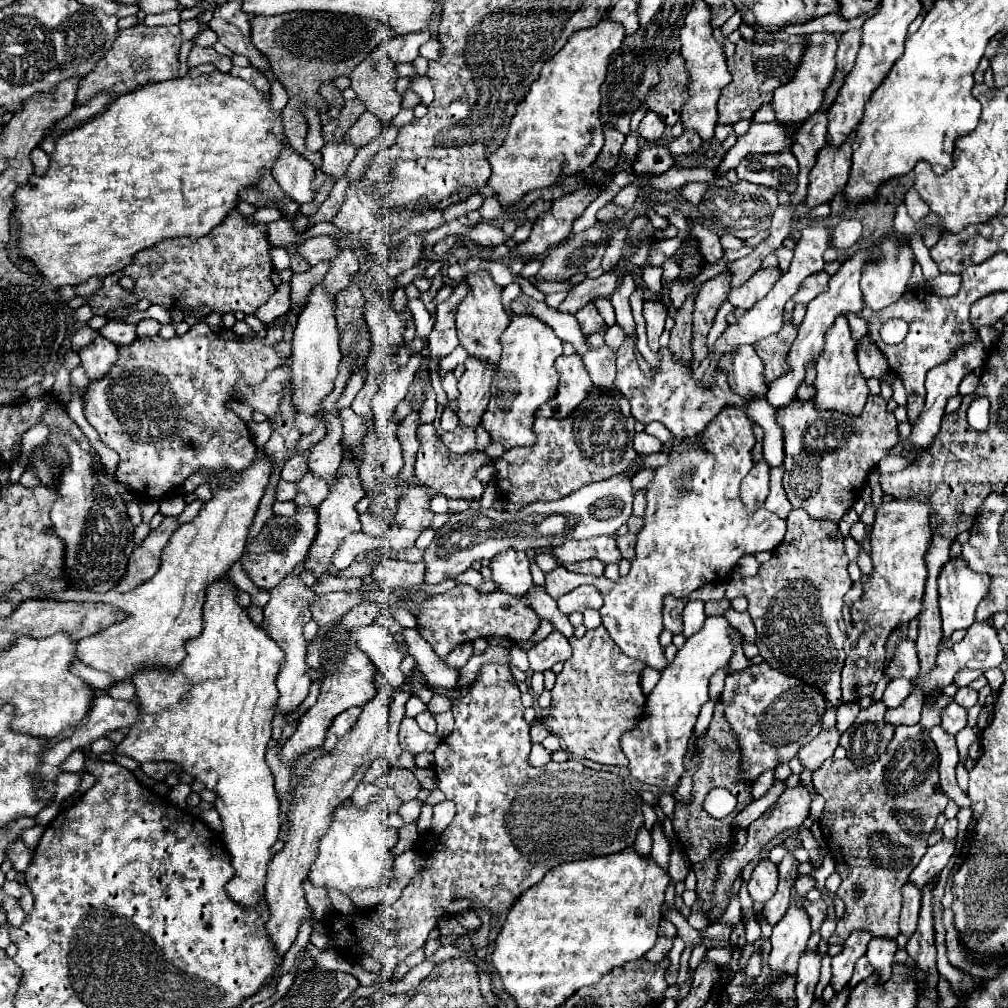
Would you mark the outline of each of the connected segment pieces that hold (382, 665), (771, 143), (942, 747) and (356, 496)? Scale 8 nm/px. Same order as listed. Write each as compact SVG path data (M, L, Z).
M374 620L370 624L353 628L351 640L377 666L378 673L383 676L386 685L403 688L405 674L399 668L403 654L399 654L397 642L393 642L395 638L391 632Z
M753 122L749 132L737 140L737 144L725 152L721 164L715 168L717 176L725 176L729 170L737 168L739 162L747 154L771 154L779 150L787 150L791 144L791 130L783 128L779 122L769 122L769 124L757 124Z
M935 726L931 730L931 740L937 746L939 752L939 778L941 778L941 788L947 792L951 800L955 800L957 806L965 808L971 806L971 800L963 796L963 790L959 790L959 784L956 779L956 767L959 762L959 752L955 738L949 736L941 726Z
M343 458L343 464L339 468L339 478L337 478L335 488L331 488L331 494L327 496L327 500L317 508L317 514L319 514L319 532L317 532L315 542L309 548L307 562L305 562L305 566L313 570L315 578L321 578L321 576L325 576L329 572L333 554L343 544L343 540L349 534L355 534L355 532L361 530L361 522L359 522L359 514L355 510L355 504L363 496L365 496L365 492L363 492L361 484L359 484L359 464Z

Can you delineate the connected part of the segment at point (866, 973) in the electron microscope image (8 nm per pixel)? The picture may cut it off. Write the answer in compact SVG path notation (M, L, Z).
M863 956L863 958L857 960L857 964L855 964L855 972L853 972L853 978L851 978L849 984L851 984L851 986L857 986L861 980L869 978L871 974L873 974L873 968L871 968L867 956Z

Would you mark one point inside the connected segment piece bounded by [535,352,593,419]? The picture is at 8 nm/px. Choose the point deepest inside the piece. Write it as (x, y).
(574, 385)

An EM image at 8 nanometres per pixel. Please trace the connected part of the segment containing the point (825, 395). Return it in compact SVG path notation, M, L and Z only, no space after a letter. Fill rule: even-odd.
M837 316L835 324L825 334L825 348L819 358L817 368L817 380L815 380L815 406L819 410L839 410L849 416L859 416L859 412L865 406L865 400L869 396L867 380L863 378L859 364L857 364L857 342L851 336L851 328L847 322L847 316Z

